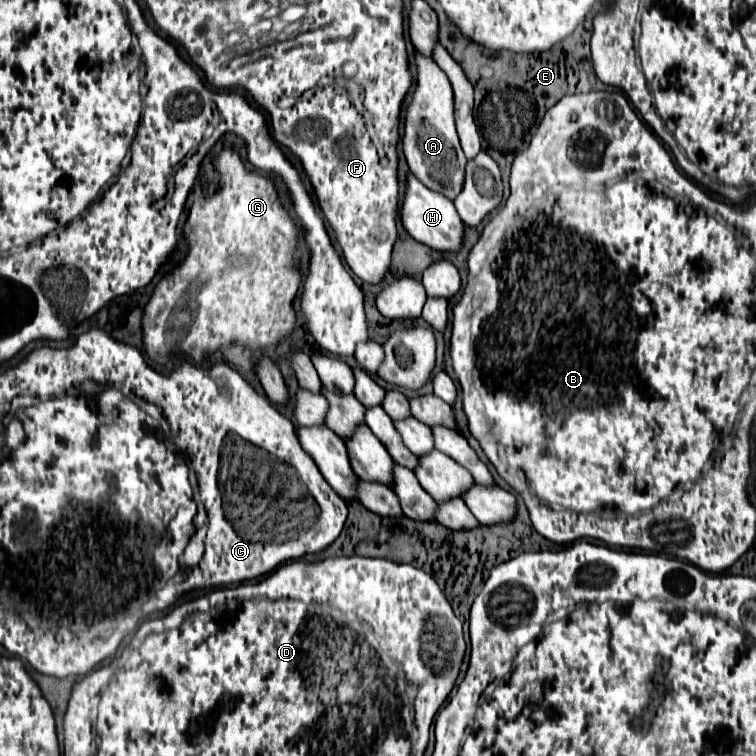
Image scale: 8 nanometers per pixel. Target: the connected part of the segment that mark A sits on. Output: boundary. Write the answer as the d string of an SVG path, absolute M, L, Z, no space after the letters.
M414 50L414 60L416 60L416 76L414 76L416 86L412 100L406 108L402 150L412 174L416 174L416 178L420 178L424 186L428 186L430 190L438 190L450 200L454 200L454 196L462 190L466 156L460 148L458 134L454 128L452 88L446 74L438 68L438 64L430 56L424 56L422 52Z

